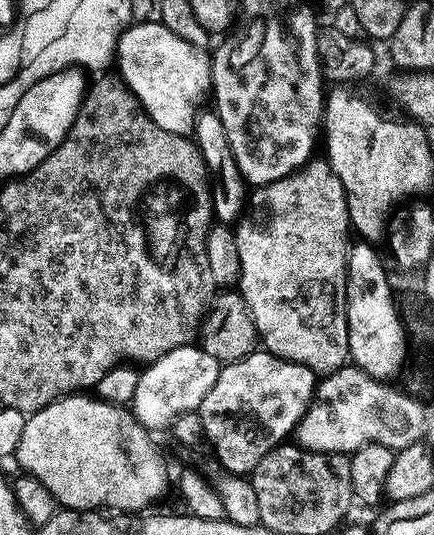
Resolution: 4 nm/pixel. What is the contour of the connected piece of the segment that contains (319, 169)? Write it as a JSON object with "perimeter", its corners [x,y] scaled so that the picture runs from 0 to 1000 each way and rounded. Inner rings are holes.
{"perimeter":[[[714,301],[712,308],[691,321],[652,335],[647,340],[629,340],[615,355],[629,361],[629,372],[620,378],[620,393],[592,393],[583,402],[558,406],[541,422],[546,447],[546,469],[551,471],[551,493],[555,516],[551,521],[551,548],[562,557],[569,576],[592,607],[592,621],[608,652],[638,669],[650,669],[680,680],[698,680],[717,688],[733,701],[756,703],[772,692],[797,682],[804,669],[804,615],[800,613],[800,591],[795,589],[795,508],[800,462],[806,458],[809,417],[804,413],[804,391],[795,372],[795,355],[767,320],[758,316],[756,301]]]}

